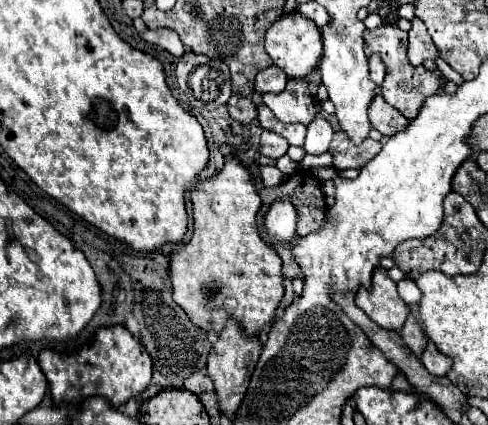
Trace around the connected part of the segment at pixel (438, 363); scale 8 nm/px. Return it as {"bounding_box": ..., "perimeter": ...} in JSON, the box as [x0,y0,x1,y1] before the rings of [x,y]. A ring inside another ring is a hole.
{"bounding_box":[421,341,451,377],"perimeter":[[[431,341],[427,343],[427,349],[425,349],[421,361],[431,375],[443,377],[451,371],[451,359],[447,359],[443,353],[439,353],[439,349],[435,345],[431,345]]]}

